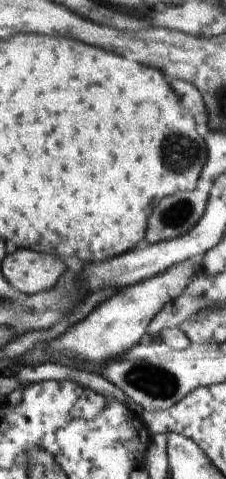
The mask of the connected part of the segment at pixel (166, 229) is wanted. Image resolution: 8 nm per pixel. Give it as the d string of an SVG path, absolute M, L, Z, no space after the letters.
M208 191L175 192L163 198L148 219L145 243L156 244L187 233L201 219L208 202Z

